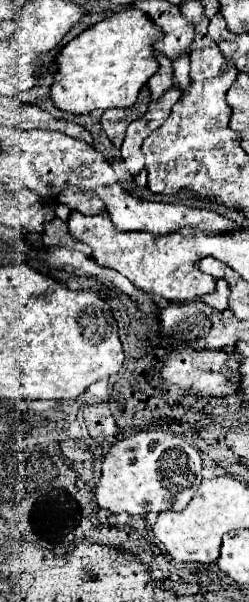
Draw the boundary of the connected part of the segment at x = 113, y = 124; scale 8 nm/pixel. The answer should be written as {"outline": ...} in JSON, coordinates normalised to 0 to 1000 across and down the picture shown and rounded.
{"outline":[[[578,146],[562,150],[562,159],[546,166],[538,176],[522,179],[482,179],[482,183],[426,183],[418,193],[410,193],[410,209],[418,209],[418,219],[434,223],[442,236],[482,246],[490,236],[498,236],[498,223],[506,223],[506,213],[522,203],[570,196],[594,183],[594,173],[602,173],[602,150]]]}

